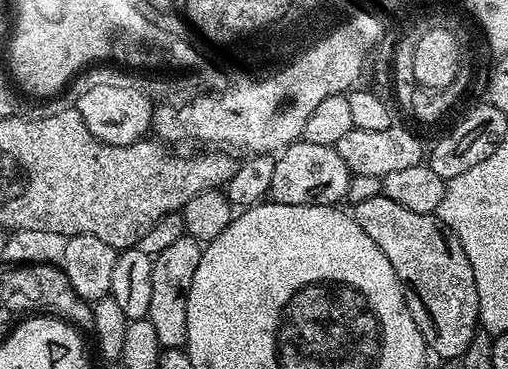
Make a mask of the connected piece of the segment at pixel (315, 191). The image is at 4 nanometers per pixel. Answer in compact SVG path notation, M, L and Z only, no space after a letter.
M299 140L277 155L268 198L293 206L338 206L346 198L351 177L348 164L340 160L335 147Z

